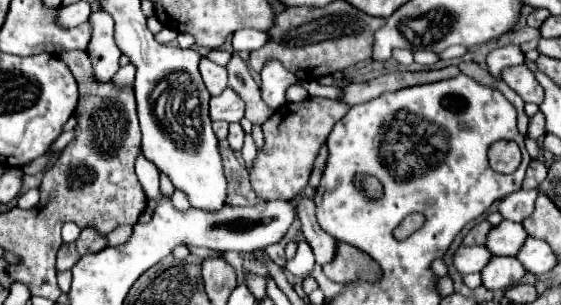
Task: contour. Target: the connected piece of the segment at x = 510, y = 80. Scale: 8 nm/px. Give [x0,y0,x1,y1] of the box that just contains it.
[502,64,544,104]

